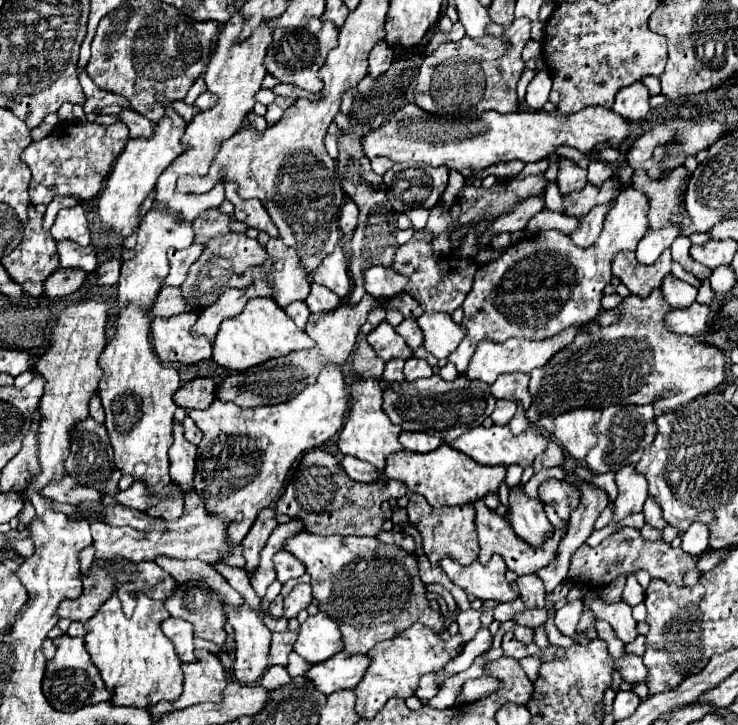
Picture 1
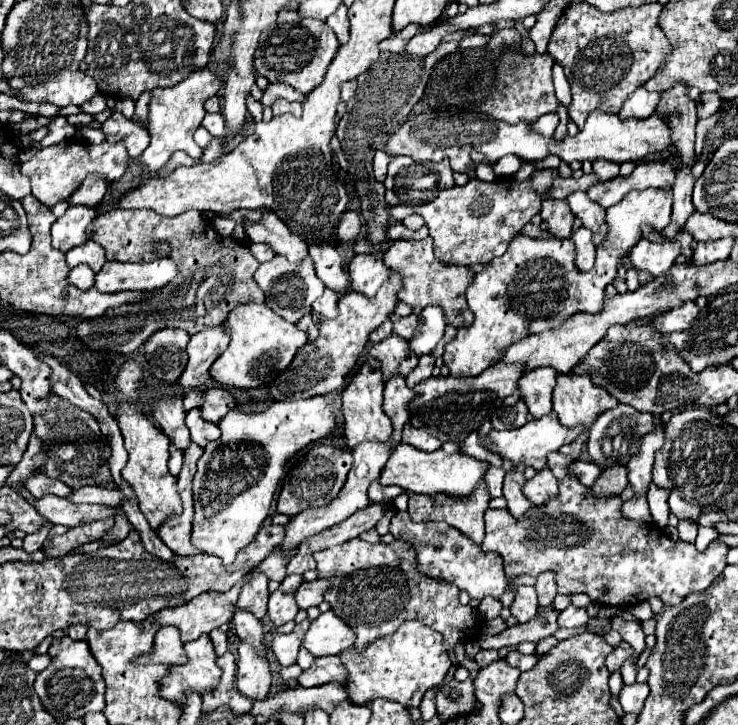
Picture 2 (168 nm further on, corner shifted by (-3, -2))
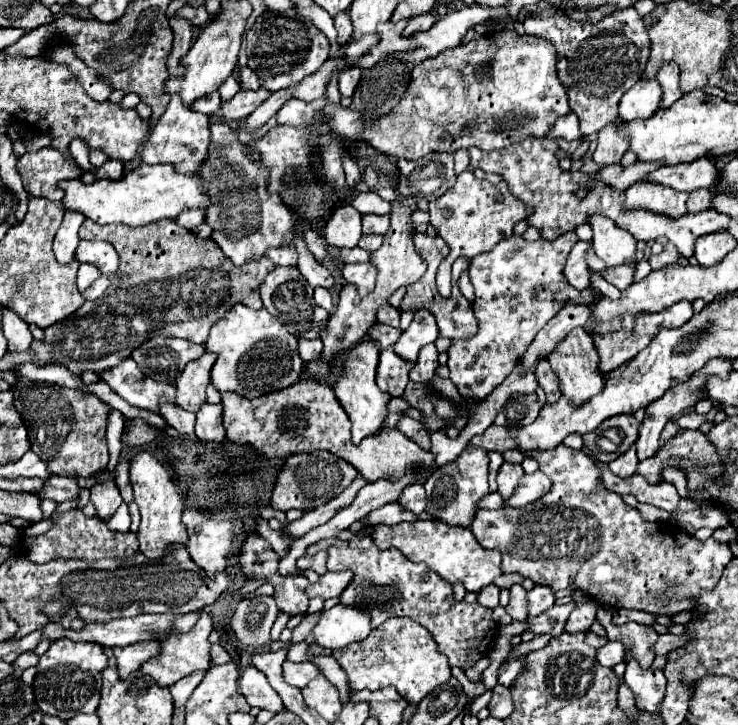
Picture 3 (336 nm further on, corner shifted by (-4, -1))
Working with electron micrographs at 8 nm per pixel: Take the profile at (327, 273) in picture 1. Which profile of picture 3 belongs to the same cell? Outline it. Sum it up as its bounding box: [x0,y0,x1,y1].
[305,231,327,261]

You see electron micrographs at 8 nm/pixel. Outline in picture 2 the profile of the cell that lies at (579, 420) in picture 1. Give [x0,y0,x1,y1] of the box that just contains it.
[552,374,618,434]

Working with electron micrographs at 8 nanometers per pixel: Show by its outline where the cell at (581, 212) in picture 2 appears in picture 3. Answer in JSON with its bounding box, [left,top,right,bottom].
[589,217,637,267]

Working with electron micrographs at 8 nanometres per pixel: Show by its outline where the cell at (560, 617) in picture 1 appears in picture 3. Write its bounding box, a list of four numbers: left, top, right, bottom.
[565,601,597,633]

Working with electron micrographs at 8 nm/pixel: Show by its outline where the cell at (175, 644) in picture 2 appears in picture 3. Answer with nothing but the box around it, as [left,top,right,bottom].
[113,641,159,679]

